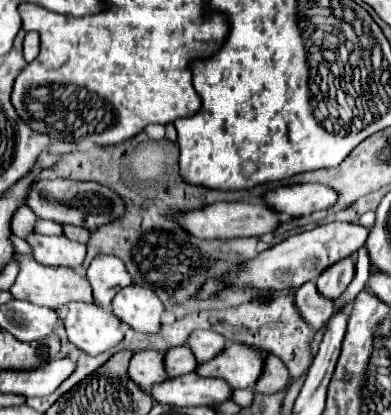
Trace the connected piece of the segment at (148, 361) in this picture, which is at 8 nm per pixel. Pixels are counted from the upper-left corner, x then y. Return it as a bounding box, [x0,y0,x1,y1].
[128,350,168,390]

